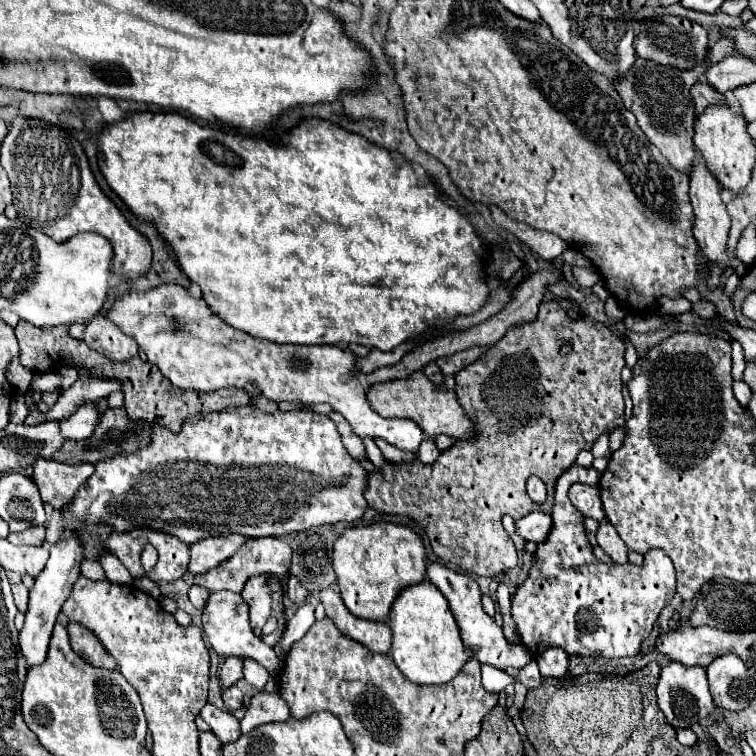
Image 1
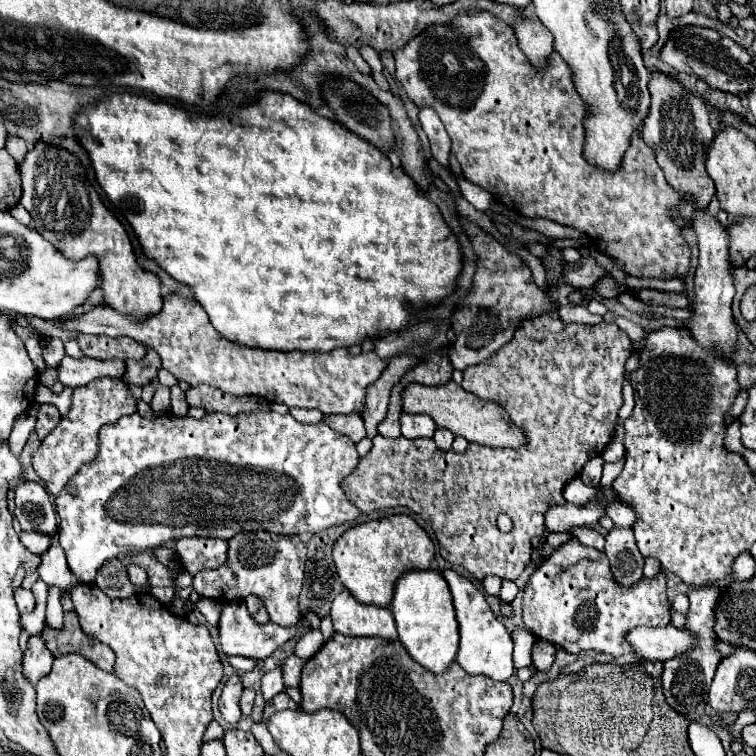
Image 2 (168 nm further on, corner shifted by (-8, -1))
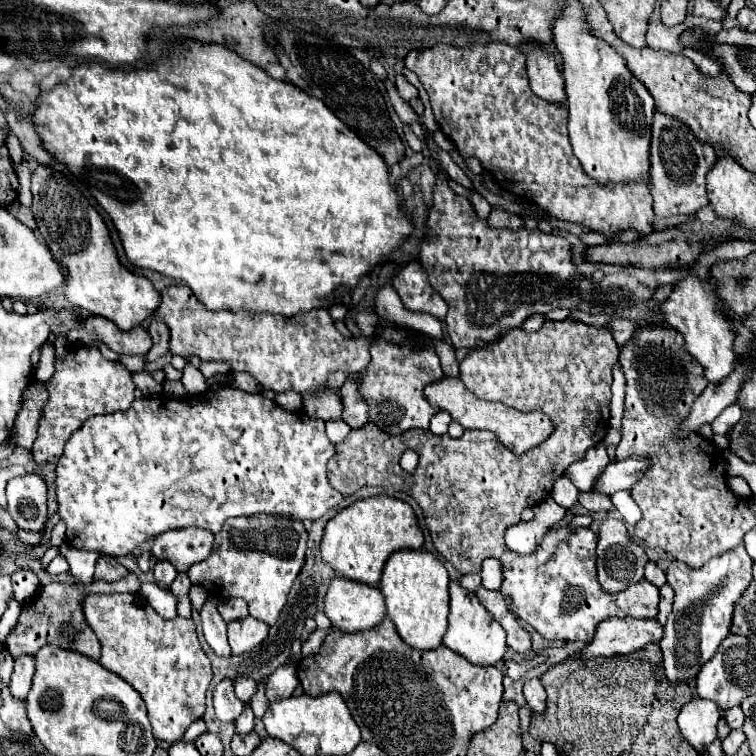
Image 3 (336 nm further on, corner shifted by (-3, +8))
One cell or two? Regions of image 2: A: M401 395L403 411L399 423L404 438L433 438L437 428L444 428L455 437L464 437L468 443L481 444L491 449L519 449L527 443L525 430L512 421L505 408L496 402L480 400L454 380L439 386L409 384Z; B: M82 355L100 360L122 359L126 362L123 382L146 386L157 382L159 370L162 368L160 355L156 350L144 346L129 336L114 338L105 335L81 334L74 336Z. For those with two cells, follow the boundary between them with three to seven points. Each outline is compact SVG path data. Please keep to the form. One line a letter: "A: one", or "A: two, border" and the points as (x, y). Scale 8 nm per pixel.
A: two, border (403, 411), (425, 413), (437, 427)
B: two, border (147, 347), (146, 353), (140, 359), (128, 358), (125, 361)

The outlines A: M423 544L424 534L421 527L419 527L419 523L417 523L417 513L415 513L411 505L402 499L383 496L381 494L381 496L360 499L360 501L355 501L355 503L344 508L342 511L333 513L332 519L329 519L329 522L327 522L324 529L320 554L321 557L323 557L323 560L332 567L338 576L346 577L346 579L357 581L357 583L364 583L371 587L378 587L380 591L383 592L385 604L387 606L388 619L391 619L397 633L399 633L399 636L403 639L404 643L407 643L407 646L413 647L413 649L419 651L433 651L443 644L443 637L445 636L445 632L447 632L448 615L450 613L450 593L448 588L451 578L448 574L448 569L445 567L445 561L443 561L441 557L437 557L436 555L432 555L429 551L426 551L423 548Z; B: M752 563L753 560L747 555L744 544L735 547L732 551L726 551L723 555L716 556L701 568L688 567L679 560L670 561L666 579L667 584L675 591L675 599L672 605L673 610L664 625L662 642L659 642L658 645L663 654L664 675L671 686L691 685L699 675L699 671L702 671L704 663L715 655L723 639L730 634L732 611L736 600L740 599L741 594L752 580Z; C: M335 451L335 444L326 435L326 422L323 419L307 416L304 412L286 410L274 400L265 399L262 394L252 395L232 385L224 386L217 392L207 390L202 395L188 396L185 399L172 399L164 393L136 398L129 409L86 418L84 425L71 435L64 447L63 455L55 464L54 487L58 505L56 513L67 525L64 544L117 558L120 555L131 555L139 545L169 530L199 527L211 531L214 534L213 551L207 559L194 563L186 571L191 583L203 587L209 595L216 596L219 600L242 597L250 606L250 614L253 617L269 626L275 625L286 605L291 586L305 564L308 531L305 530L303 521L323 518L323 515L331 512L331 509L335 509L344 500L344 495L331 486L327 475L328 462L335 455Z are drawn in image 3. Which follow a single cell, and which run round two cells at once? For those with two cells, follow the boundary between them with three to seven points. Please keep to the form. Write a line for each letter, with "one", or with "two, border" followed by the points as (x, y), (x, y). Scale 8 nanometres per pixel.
A: two, border (422, 548), (406, 548), (393, 552), (384, 563), (378, 586)
B: one
C: two, border (302, 522), (297, 518), (263, 513), (241, 515), (228, 518), (214, 534)

